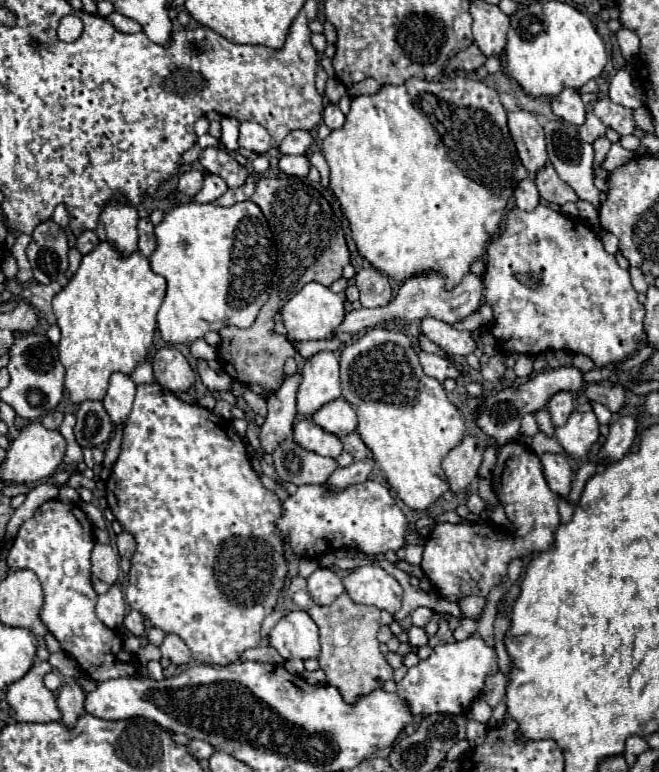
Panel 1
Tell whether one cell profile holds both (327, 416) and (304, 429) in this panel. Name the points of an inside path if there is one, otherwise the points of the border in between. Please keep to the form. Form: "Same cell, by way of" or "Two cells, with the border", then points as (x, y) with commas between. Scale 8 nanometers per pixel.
Two cells, with the border (311, 418), (319, 428), (323, 428), (329, 434), (334, 434), (337, 438), (342, 439)

